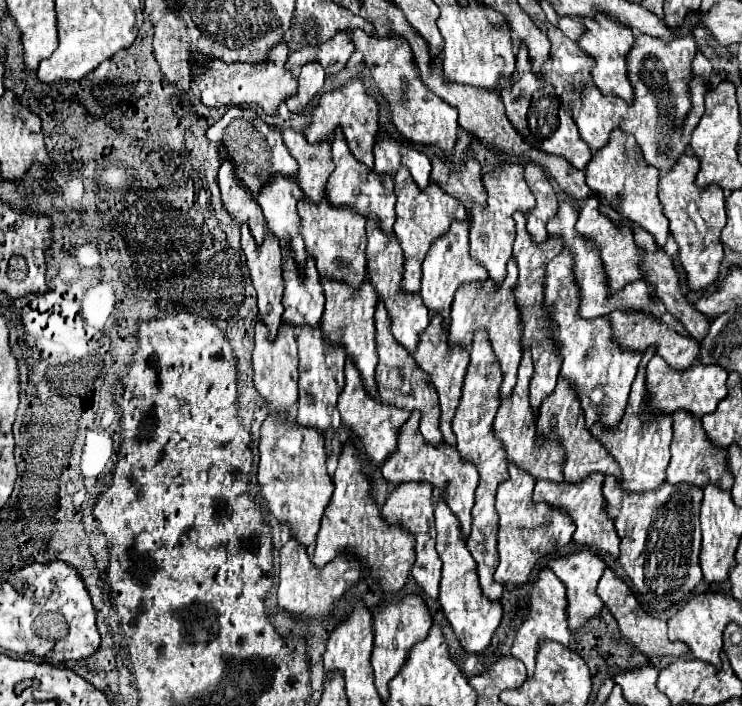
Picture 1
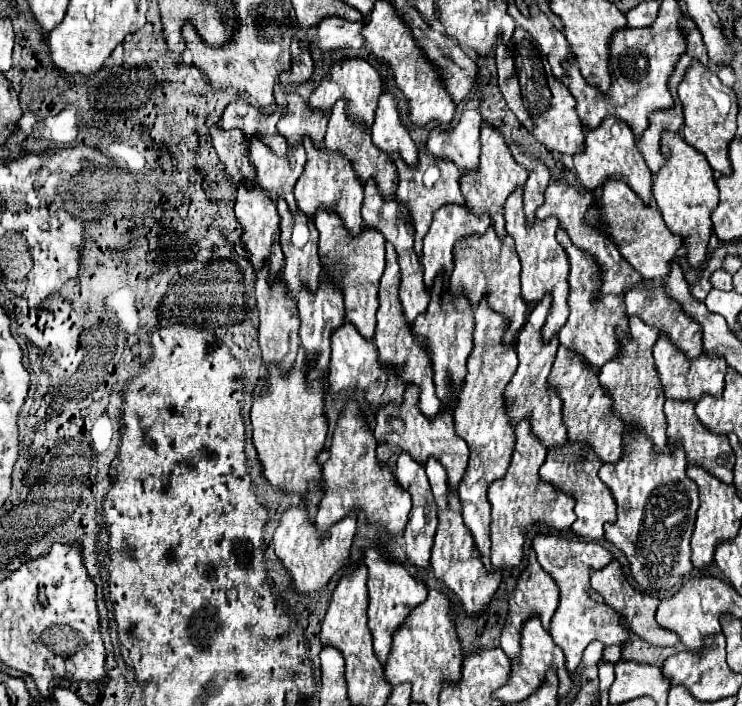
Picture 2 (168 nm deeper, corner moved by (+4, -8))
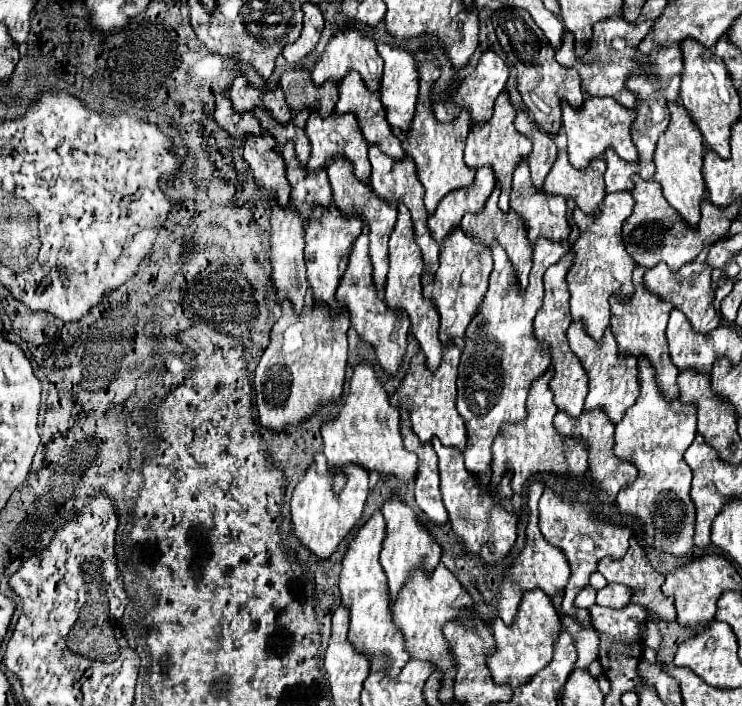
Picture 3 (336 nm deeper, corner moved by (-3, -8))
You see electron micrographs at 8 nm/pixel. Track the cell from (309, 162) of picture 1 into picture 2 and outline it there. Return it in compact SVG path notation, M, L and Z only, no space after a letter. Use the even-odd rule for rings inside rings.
M288 93L286 101L286 113L278 121L278 131L286 137L286 141L294 145L296 141L302 141L304 135L310 135L316 145L322 145L328 117L320 109L310 109L298 93Z

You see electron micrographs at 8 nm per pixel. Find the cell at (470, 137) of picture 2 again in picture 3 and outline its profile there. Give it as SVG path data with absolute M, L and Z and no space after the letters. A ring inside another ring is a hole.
M487 51L487 53L479 59L475 71L465 77L465 81L461 83L461 87L451 89L451 91L445 95L445 101L433 105L433 111L435 111L437 121L439 121L439 123L455 121L455 119L465 111L465 113L469 115L471 127L473 127L473 125L483 125L483 123L487 123L487 121L491 119L491 115L493 115L493 105L495 105L497 95L505 89L507 77L509 77L509 71L507 71L505 61L503 61L501 57L497 57L493 51Z

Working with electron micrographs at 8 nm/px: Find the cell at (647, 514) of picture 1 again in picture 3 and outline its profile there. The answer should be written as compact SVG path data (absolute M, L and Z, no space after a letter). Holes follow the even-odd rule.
M649 361L637 363L637 369L639 369L639 397L635 405L629 407L629 413L625 413L621 423L615 425L615 457L633 463L639 475L635 483L629 485L629 489L623 489L617 495L617 507L619 513L637 519L637 523L643 529L645 541L649 541L649 545L655 551L671 553L677 559L681 559L693 549L693 533L695 533L695 503L689 495L691 469L689 465L685 465L683 453L695 439L697 417L693 417L693 409L681 409L681 405L677 405L677 399L669 403L665 401L665 397L661 397L661 393L657 393L657 385L653 385L653 367L649 365Z

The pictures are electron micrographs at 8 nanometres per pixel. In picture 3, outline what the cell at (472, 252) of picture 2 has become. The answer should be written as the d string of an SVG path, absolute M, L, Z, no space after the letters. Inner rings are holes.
M495 187L493 197L489 197L489 203L485 207L485 213L479 213L479 215L467 213L463 217L463 221L461 221L461 229L465 231L465 235L473 237L481 245L491 247L493 241L497 241L507 251L507 257L509 257L509 261L513 265L513 275L515 275L517 287L521 291L527 289L527 277L529 277L529 271L531 271L531 255L533 255L533 249L529 245L529 239L525 237L525 225L521 225L521 221L517 221L517 215L513 211L509 211L507 215L499 211L499 207L497 207L497 187Z

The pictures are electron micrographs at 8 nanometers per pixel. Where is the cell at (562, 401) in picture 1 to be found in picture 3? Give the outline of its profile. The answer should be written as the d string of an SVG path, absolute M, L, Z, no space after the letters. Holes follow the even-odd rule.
M571 325L567 339L571 351L577 355L589 377L589 393L583 409L601 409L609 417L609 421L617 425L637 399L637 361L621 361L621 357L617 357L617 343L613 341L611 333L605 333L605 341L597 345L595 341L589 341L589 337L585 337L581 325Z

